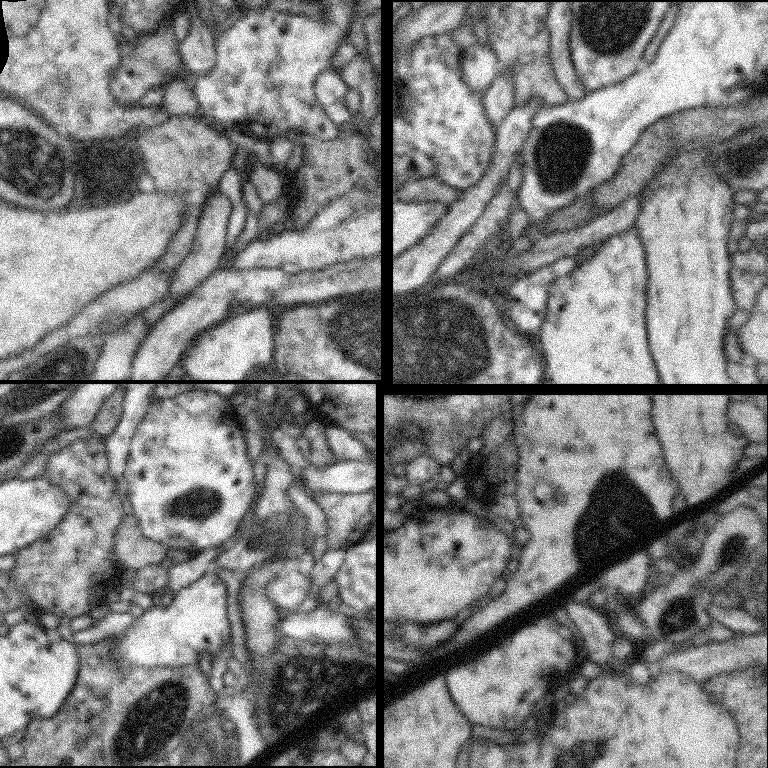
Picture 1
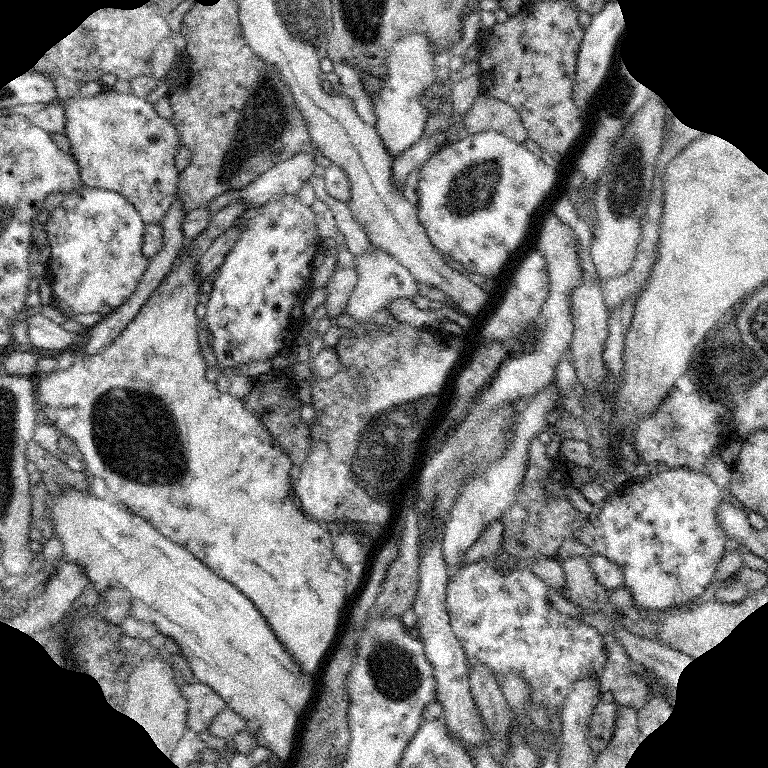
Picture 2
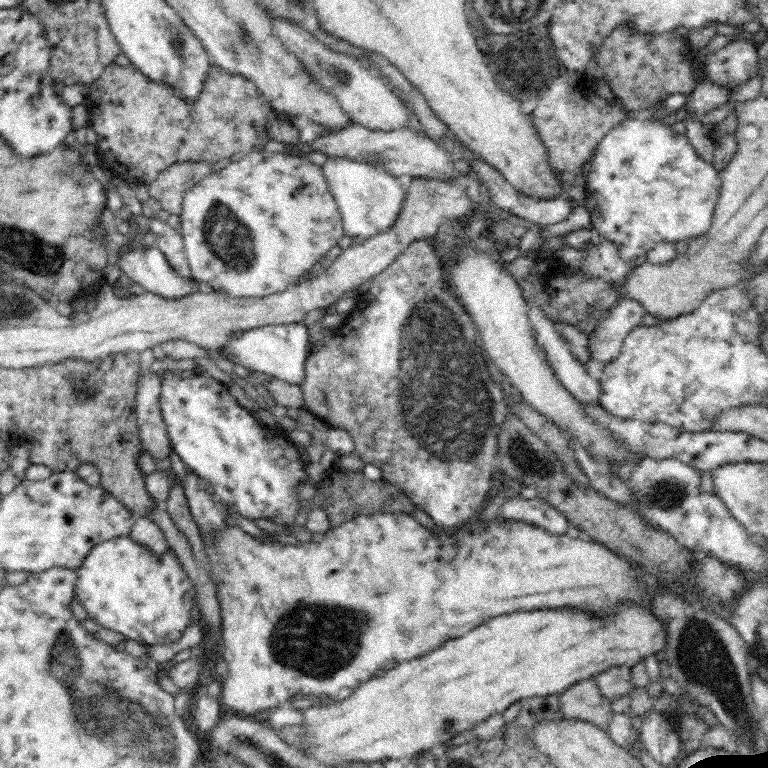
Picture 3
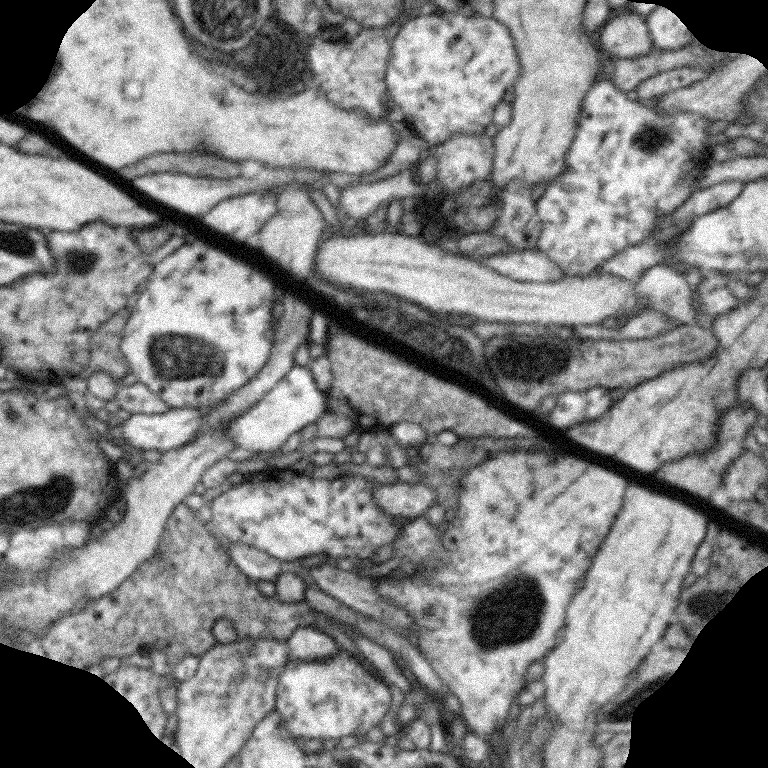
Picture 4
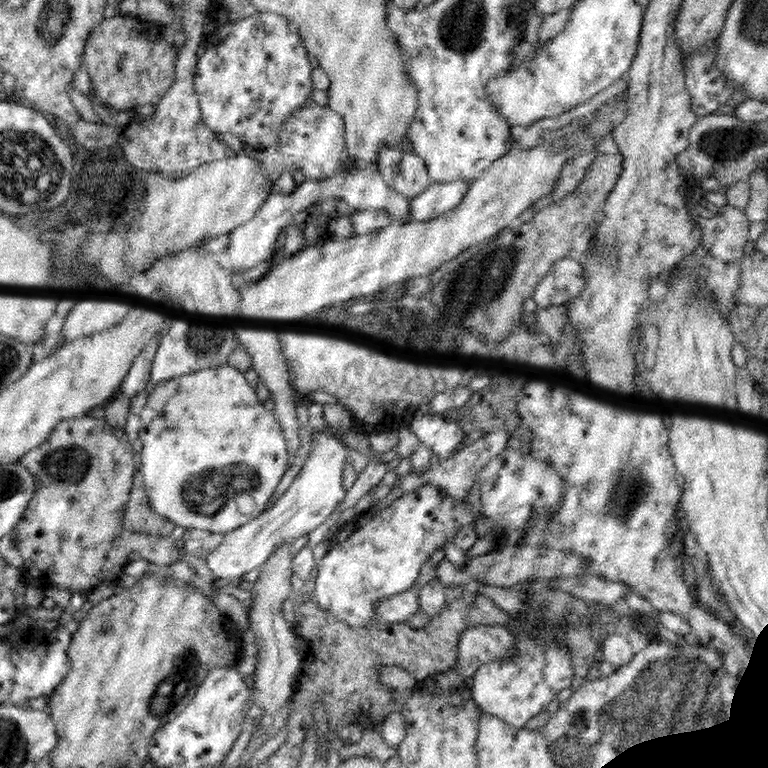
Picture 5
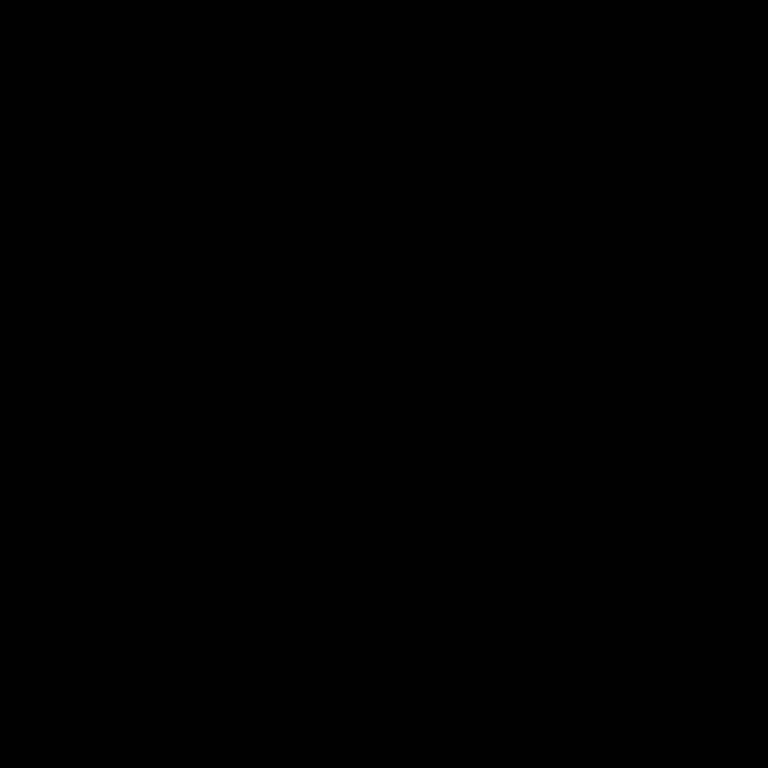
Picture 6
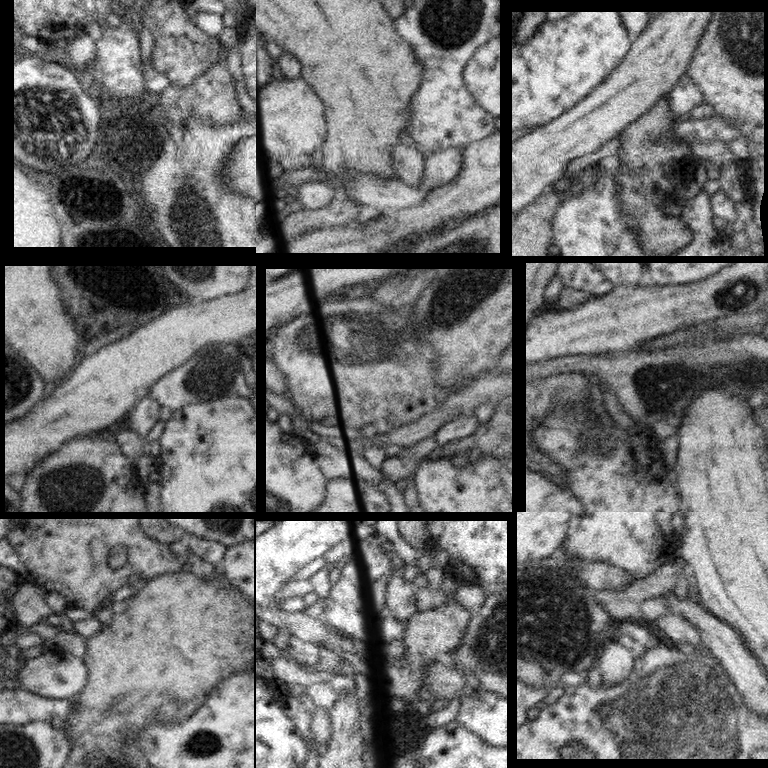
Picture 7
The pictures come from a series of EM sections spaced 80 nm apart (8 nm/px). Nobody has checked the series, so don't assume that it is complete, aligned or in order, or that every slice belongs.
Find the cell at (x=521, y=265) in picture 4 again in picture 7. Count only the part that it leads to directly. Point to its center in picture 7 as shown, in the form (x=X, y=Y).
(x=443, y=167)

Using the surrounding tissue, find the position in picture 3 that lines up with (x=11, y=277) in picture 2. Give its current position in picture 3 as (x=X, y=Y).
(x=124, y=677)

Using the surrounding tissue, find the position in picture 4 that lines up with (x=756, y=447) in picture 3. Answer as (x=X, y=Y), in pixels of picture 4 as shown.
(x=704, y=200)

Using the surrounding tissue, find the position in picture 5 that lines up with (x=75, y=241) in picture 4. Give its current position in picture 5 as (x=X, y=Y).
(x=54, y=450)

